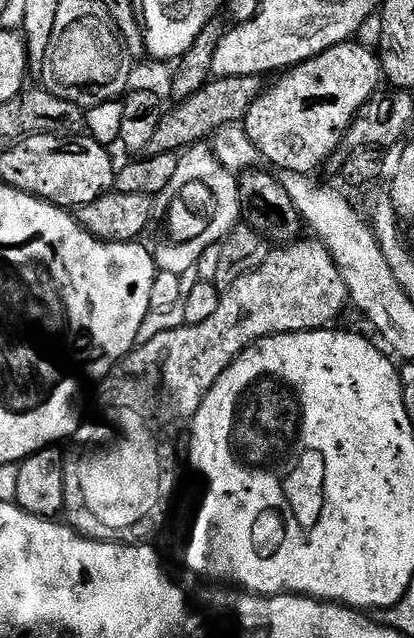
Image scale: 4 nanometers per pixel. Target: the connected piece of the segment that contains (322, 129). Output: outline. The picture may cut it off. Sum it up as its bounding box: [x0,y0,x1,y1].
[242,40,382,175]

